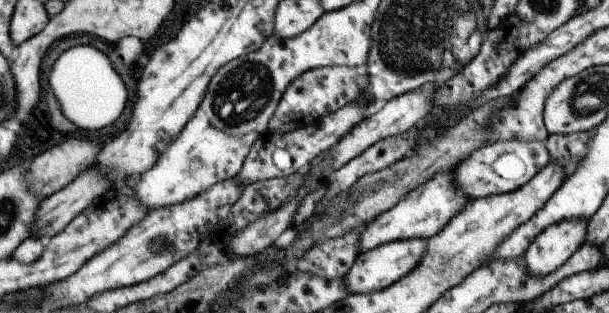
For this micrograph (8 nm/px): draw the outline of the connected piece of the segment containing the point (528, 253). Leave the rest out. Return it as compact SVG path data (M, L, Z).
M568 218L544 228L523 253L522 264L526 266L528 274L544 277L565 264L584 242L586 222L584 218Z

